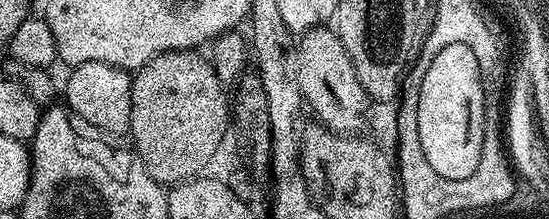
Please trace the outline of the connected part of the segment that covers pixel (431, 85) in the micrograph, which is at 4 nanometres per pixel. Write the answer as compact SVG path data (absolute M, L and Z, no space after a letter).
M456 42L455 44L450 44L449 50L445 50L441 54L441 58L435 59L433 67L427 68L425 83L419 88L419 140L423 144L423 156L427 156L427 164L431 164L431 168L435 168L435 172L439 172L439 176L443 176L447 180L463 180L471 176L479 168L480 150L483 148L483 132L484 84L481 82L479 61L476 60L475 54L467 43Z

